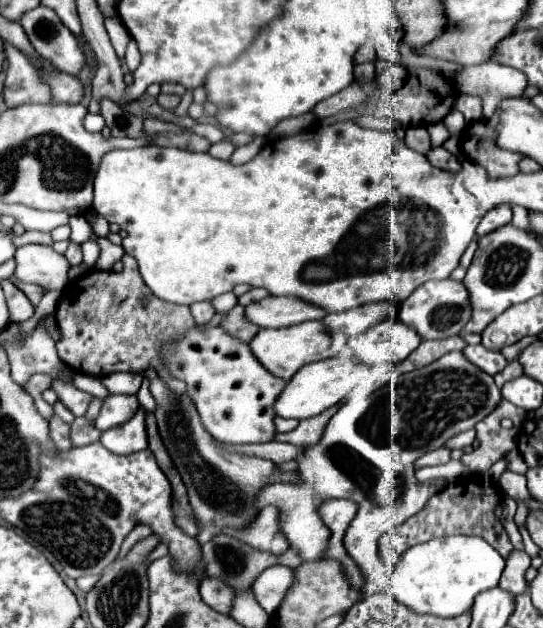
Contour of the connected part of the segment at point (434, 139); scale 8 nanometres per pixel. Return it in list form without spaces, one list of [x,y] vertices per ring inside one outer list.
[[[441,121],[429,125],[427,129],[429,129],[429,135],[431,135],[431,145],[443,145],[443,143],[445,143],[445,135],[449,135],[449,133],[447,133],[447,129],[443,127]]]

